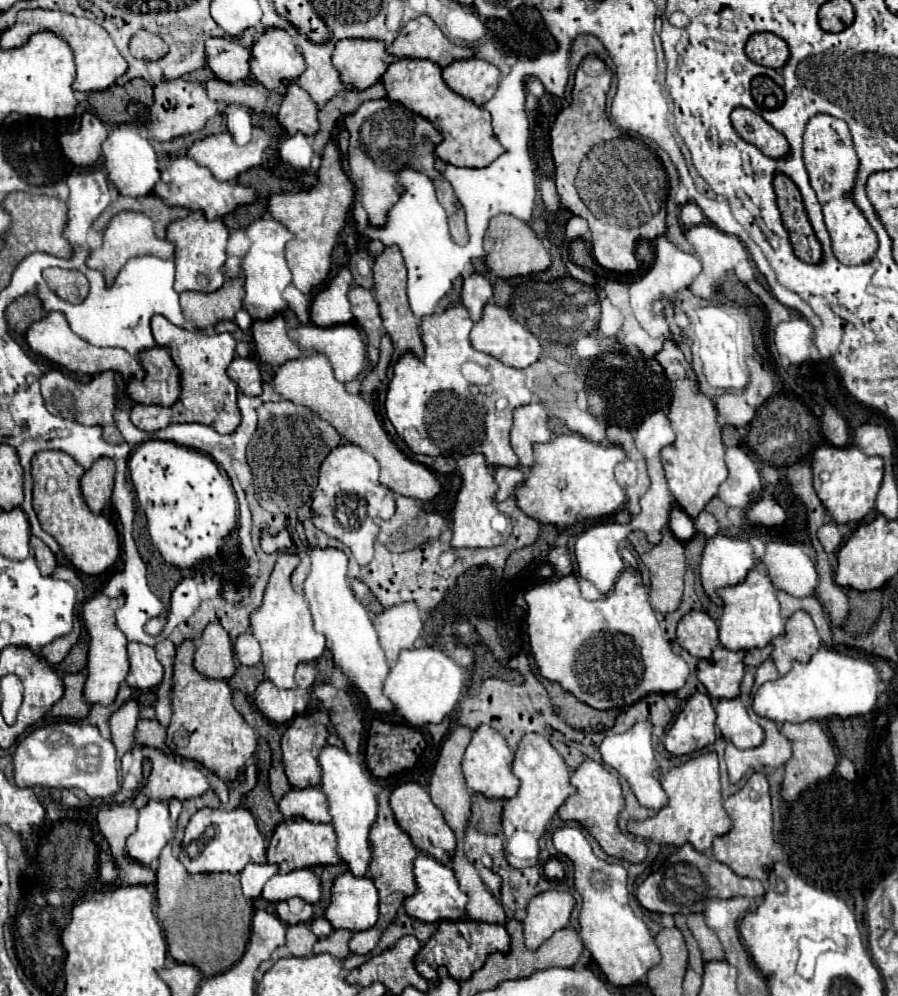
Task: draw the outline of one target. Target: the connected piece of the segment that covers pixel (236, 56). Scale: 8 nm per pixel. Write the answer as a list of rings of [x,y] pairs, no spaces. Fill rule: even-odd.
[[[234,38],[206,40],[206,60],[214,76],[224,82],[240,82],[250,76],[250,52]]]

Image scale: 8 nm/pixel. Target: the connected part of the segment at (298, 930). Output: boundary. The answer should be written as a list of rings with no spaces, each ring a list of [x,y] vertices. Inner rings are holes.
[[[300,922],[300,924],[294,924],[294,926],[288,926],[286,930],[286,944],[280,946],[278,950],[274,950],[274,954],[270,956],[268,962],[262,962],[262,966],[258,968],[260,974],[264,974],[268,968],[274,966],[276,960],[280,958],[290,958],[290,956],[308,956],[312,954],[312,946],[318,938],[314,936],[314,932],[308,928],[308,924]]]

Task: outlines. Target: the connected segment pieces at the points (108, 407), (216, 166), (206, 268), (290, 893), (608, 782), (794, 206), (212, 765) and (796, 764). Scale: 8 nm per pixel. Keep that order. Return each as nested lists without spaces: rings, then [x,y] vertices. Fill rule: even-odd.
[[[50,370],[42,376],[40,380],[42,386],[42,396],[46,402],[46,408],[52,414],[64,416],[64,418],[72,418],[84,426],[102,426],[104,428],[104,440],[108,440],[110,444],[122,444],[124,438],[118,432],[118,428],[114,426],[114,410],[116,410],[116,384],[114,384],[114,374],[112,372],[102,372],[96,376],[96,380],[88,382],[88,384],[80,384],[76,380],[72,380],[70,376],[62,374],[60,370]]]
[[[254,128],[252,130],[252,140],[246,146],[234,144],[228,132],[220,132],[220,134],[212,134],[212,136],[204,136],[202,140],[196,140],[186,150],[186,156],[190,156],[192,160],[196,160],[200,166],[208,166],[216,180],[220,180],[220,182],[234,182],[236,176],[242,174],[244,170],[254,168],[254,166],[260,166],[262,162],[268,160],[266,152],[264,152],[268,146],[272,146],[274,150],[278,150],[278,140],[270,138],[262,128]]]
[[[190,212],[186,218],[176,220],[166,230],[166,240],[174,244],[174,264],[176,264],[176,280],[174,290],[186,292],[214,292],[224,284],[222,264],[226,260],[226,240],[228,240],[228,228],[222,220],[206,220],[200,212]]]
[[[308,868],[292,870],[288,874],[274,874],[262,890],[262,898],[268,902],[282,902],[290,898],[302,898],[310,904],[316,904],[322,896],[320,878]]]
[[[584,760],[574,772],[572,772],[572,786],[576,786],[576,794],[572,794],[558,810],[558,816],[562,820],[574,820],[580,822],[602,846],[602,850],[608,856],[624,858],[628,862],[642,862],[648,854],[648,846],[644,842],[632,842],[618,830],[618,814],[624,806],[622,788],[614,774],[610,774],[600,762]]]
[[[782,172],[774,174],[774,192],[776,192],[776,202],[782,214],[782,222],[784,228],[790,234],[790,242],[794,248],[794,254],[810,264],[820,262],[822,258],[822,250],[820,250],[820,242],[814,236],[814,230],[808,222],[806,216],[806,208],[802,204],[802,196],[796,188],[796,184]]]
[[[184,640],[176,648],[174,676],[170,690],[172,722],[168,726],[168,744],[180,756],[196,760],[204,764],[208,770],[212,770],[216,776],[232,782],[236,780],[240,768],[244,768],[246,760],[256,750],[256,732],[232,706],[230,686],[224,680],[212,680],[196,672],[192,666],[192,654],[194,654],[194,644],[190,640]],[[178,730],[184,730],[188,734],[188,744],[184,748],[178,748],[174,744],[174,734]]]
[[[784,722],[780,726],[780,732],[792,744],[792,758],[786,762],[786,774],[784,774],[780,794],[782,794],[784,800],[796,800],[806,786],[818,782],[818,780],[826,780],[834,772],[838,756],[836,756],[828,736],[824,734],[824,730],[822,730],[822,726],[818,722],[800,722],[800,724]]]

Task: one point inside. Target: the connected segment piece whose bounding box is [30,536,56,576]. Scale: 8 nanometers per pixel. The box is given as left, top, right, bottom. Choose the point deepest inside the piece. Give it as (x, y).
(44, 558)

